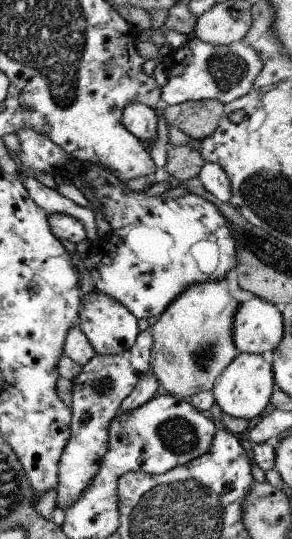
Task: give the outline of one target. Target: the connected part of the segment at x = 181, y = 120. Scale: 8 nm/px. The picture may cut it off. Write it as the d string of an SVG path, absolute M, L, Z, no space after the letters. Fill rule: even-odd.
M189 100L163 109L168 127L177 127L194 140L205 139L213 133L222 115L223 104L217 100Z

